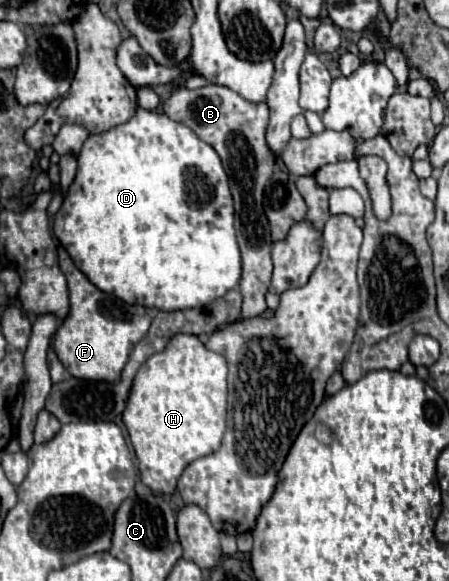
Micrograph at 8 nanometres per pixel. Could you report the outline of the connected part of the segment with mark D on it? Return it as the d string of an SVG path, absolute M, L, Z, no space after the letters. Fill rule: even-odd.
M138 108L136 114L128 122L114 126L106 132L92 134L84 142L84 146L78 154L76 178L70 184L70 190L64 198L62 208L54 216L54 228L52 230L58 238L58 242L62 244L62 248L70 254L74 264L86 274L86 278L94 286L98 286L102 292L114 294L116 298L120 298L124 302L130 302L130 304L140 304L140 306L158 308L158 310L196 308L196 306L206 306L206 304L214 302L216 298L222 298L222 294L236 288L240 282L240 270L242 268L240 268L240 248L238 248L236 230L234 230L234 202L232 202L232 194L228 188L228 176L222 168L220 156L216 154L216 150L210 144L202 142L188 126L168 118L162 112Z

